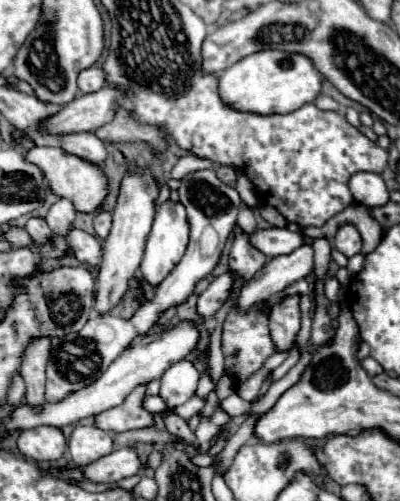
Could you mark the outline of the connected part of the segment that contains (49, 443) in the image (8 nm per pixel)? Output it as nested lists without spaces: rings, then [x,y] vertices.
[[[37,426],[19,434],[17,448],[27,460],[53,462],[67,454],[67,438],[61,428]]]

